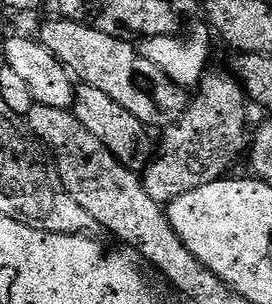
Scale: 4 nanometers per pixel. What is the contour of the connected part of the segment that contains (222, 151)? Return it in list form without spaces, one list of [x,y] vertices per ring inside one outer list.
[[[213,71],[205,74],[197,86],[196,93],[198,95],[193,96],[186,113],[174,125],[163,130],[164,137],[161,147],[159,144],[157,157],[153,158],[142,173],[146,193],[160,206],[166,207],[174,200],[210,184],[211,181],[225,178],[231,172],[229,170],[239,161],[243,151],[245,154],[248,145],[248,132],[246,133],[247,92],[235,76],[228,75],[213,73]]]

